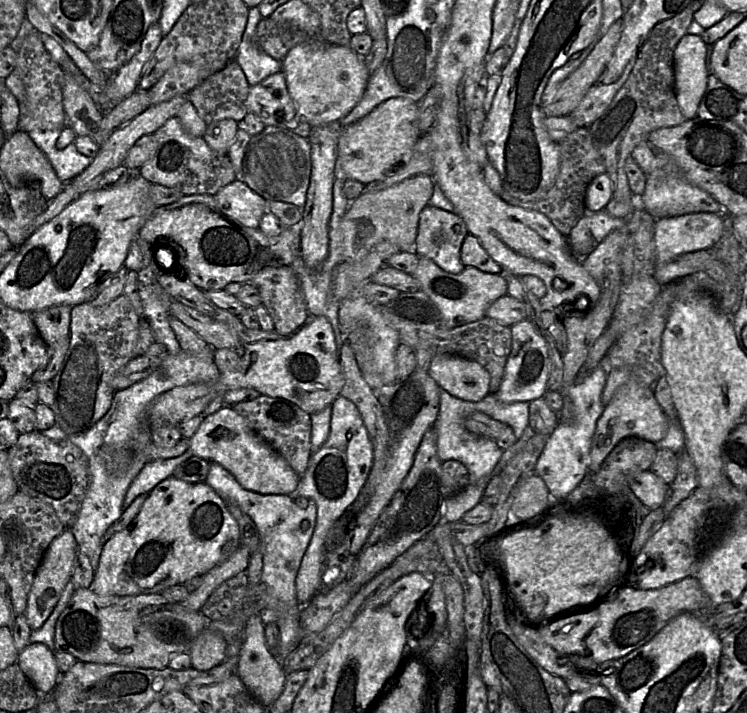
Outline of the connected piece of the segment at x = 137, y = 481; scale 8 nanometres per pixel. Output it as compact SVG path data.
M182 457L157 459L147 463L131 482L124 499L123 509L127 509L137 496L149 494L158 483L172 476L180 463L182 463Z

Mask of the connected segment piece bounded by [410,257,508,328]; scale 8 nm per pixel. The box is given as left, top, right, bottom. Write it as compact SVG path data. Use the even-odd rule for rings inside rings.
M420 257L417 268L410 275L421 283L421 291L437 305L444 324L448 328L486 317L489 306L498 298L508 294L508 281L505 275L487 273L470 266L465 266L460 273L452 273L426 257Z

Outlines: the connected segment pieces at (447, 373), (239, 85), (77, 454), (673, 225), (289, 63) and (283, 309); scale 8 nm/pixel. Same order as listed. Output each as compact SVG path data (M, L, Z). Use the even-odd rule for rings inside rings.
M451 354L433 357L428 373L449 394L479 402L490 394L490 375L478 362Z
M233 60L222 71L193 88L188 93L188 98L207 125L223 119L233 119L242 123L247 114L246 100L250 87L240 64Z
M37 429L20 434L15 444L8 449L10 467L18 491L51 505L62 524L70 529L76 522L82 502L88 491L91 473L87 455L69 440L52 440Z
M695 212L656 219L654 226L654 242L657 265L666 263L682 254L706 250L713 247L723 234L726 215L728 214L725 212Z
M311 39L289 51L282 61L282 72L296 110L311 127L339 122L363 98L371 76L364 58L351 47L336 46Z
M291 265L267 266L254 275L250 282L254 285L262 299L262 304L269 312L275 331L288 336L305 325L310 317L299 280Z

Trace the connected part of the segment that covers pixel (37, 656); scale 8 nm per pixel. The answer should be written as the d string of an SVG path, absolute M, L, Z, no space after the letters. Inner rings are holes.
M41 643L29 644L20 652L17 663L40 695L51 695L61 676L54 652Z

